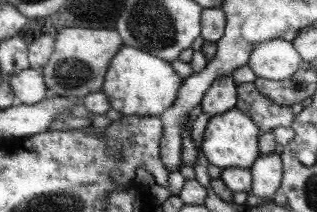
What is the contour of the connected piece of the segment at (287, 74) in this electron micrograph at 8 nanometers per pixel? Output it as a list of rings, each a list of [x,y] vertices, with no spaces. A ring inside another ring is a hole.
[[[272,39],[254,46],[247,67],[256,78],[282,81],[292,77],[301,63],[292,42]]]

